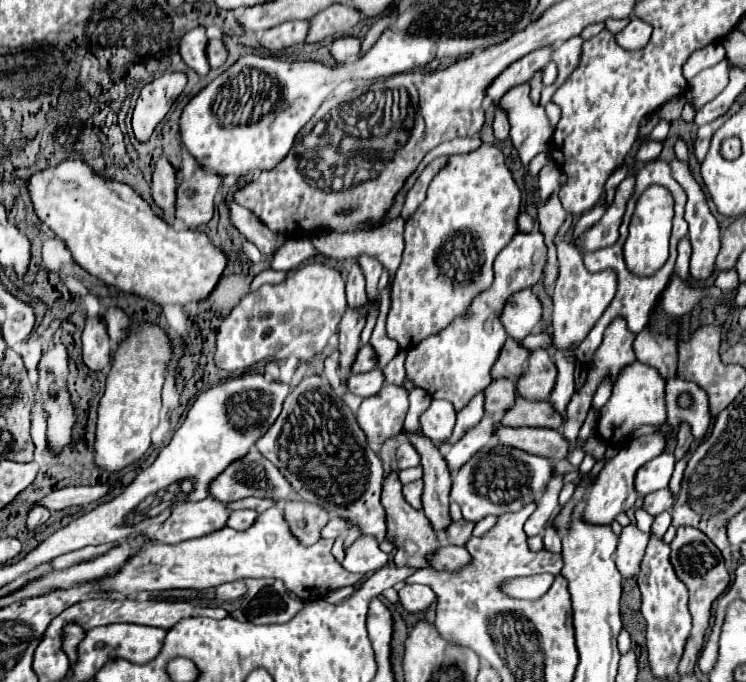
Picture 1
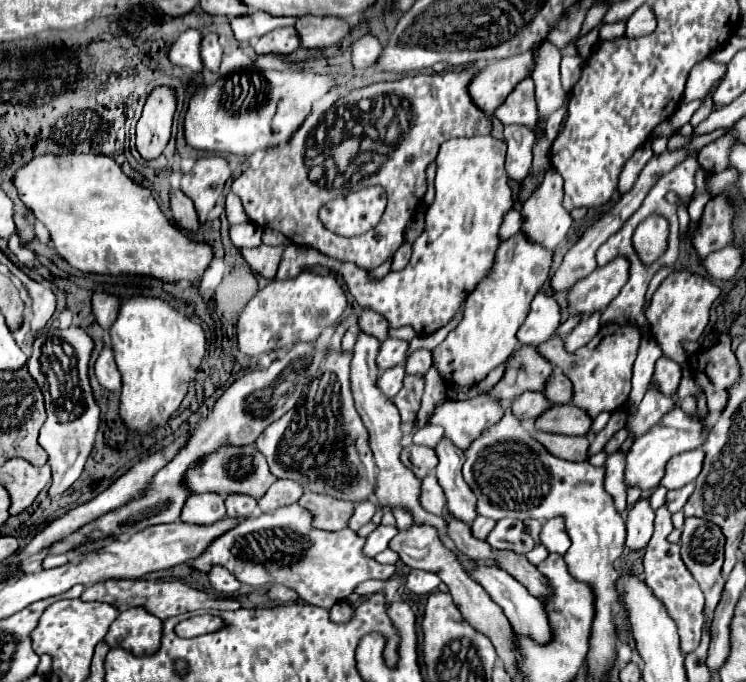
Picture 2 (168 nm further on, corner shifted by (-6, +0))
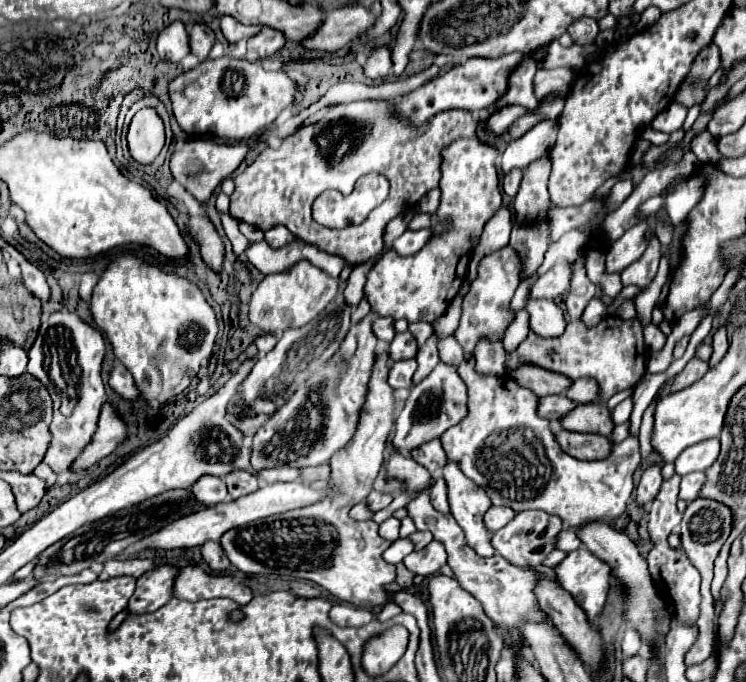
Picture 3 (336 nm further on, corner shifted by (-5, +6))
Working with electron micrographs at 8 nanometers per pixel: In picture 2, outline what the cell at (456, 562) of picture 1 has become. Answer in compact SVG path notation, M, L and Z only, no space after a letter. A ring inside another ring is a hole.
M473 561L473 563L475 563L475 571L469 571L471 579L475 579L491 595L491 599L503 609L503 613L507 615L513 629L517 633L533 637L537 643L547 643L551 639L551 631L549 631L547 613L543 609L543 603L539 599L535 599L515 577L507 575L507 571L503 571L501 567L479 563L479 561Z

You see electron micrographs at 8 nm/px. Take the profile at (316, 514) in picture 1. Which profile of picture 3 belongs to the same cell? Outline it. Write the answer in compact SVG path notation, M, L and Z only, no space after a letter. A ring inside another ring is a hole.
M358 503L356 507L352 507L350 517L352 519L358 519L358 521L366 521L366 519L372 519L374 517L374 511L370 511L366 503Z

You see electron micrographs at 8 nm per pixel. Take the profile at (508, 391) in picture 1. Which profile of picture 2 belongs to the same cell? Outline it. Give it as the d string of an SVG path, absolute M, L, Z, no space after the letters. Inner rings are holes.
M525 391L511 405L513 415L517 419L521 419L521 421L525 421L525 419L529 419L529 421L537 419L547 407L549 407L549 401L543 397L543 393L535 393L535 391Z

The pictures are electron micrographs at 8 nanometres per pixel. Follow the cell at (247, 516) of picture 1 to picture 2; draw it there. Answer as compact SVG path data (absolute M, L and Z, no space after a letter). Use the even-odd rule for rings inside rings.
M229 495L225 499L227 505L227 515L233 519L241 519L241 517L251 517L257 515L257 501L253 497L247 495Z

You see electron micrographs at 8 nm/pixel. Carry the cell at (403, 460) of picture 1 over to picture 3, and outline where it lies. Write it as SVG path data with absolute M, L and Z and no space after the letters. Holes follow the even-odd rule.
M434 439L434 441L430 441L430 443L426 443L426 445L418 447L418 449L414 449L410 453L410 457L414 461L418 461L420 465L424 465L430 473L440 471L446 465L446 461L448 461L446 451L442 449L442 443L438 439Z

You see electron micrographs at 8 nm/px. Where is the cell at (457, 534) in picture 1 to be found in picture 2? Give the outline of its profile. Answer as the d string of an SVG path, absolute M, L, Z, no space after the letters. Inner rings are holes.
M477 517L473 523L471 523L471 533L475 535L475 539L485 539L487 533L493 529L495 521L493 519L487 519L487 517Z

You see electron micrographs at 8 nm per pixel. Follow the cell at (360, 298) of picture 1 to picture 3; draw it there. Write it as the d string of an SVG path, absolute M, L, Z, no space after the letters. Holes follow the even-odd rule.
M382 317L382 319L374 321L374 333L376 333L376 337L378 337L380 341L390 343L390 341L394 339L394 335L396 335L396 331L394 331L394 319Z

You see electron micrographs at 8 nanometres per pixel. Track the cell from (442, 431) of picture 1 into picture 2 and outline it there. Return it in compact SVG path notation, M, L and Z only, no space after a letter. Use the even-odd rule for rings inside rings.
M447 437L439 441L439 447L435 447L435 453L439 457L437 479L447 497L447 511L465 523L471 523L477 517L475 513L477 499L461 475L465 453L459 447L455 447L455 443L451 443Z

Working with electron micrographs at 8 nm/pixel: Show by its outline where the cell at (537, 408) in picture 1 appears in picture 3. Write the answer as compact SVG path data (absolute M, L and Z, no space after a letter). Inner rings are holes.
M604 403L578 405L562 419L562 425L568 431L582 431L582 433L610 435L614 431L612 413Z

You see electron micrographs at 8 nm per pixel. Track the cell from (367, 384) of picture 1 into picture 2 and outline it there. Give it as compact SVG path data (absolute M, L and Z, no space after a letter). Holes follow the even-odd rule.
M397 365L383 371L383 375L379 375L379 389L383 391L383 395L393 399L397 391L403 387L403 377L405 377L405 365Z

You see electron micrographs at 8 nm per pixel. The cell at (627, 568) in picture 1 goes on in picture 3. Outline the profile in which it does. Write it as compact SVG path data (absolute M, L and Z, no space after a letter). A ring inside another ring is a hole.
M652 463L648 469L644 469L642 479L640 479L640 483L638 483L638 489L636 489L636 501L638 501L638 503L646 505L646 503L650 503L650 501L656 497L658 489L660 489L660 485L662 485L660 469L662 469L660 463Z

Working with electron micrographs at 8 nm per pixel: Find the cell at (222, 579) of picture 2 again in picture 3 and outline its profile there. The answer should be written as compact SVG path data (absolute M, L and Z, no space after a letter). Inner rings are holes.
M206 541L206 545L202 545L202 557L216 573L224 573L230 567L230 561L218 541Z

